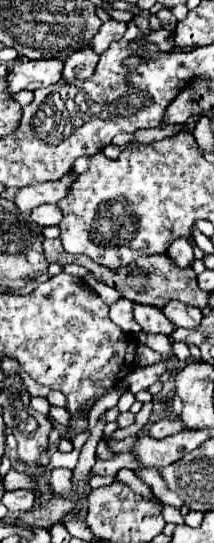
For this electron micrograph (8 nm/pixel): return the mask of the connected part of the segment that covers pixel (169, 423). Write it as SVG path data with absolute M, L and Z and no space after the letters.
M164 417L156 423L152 423L148 435L154 437L154 439L164 439L168 435L174 435L180 431L180 419L178 417Z

